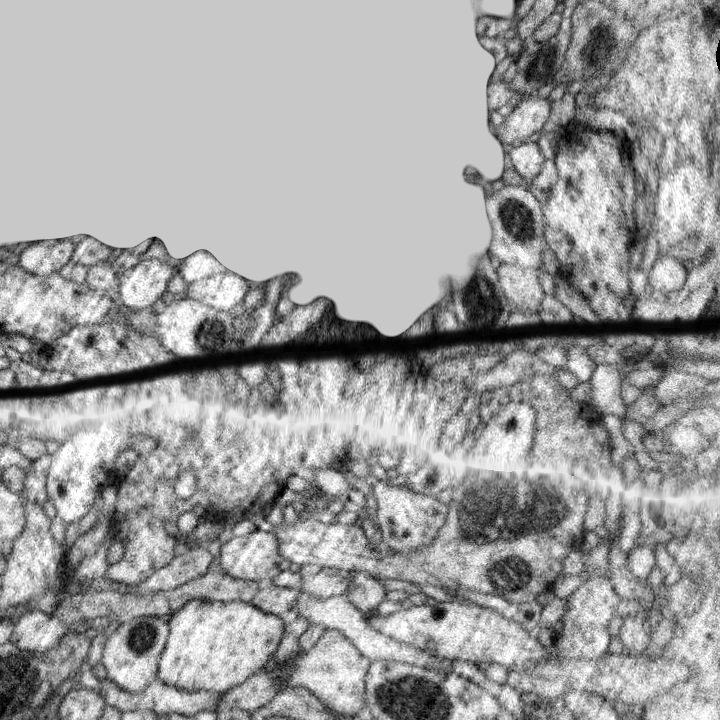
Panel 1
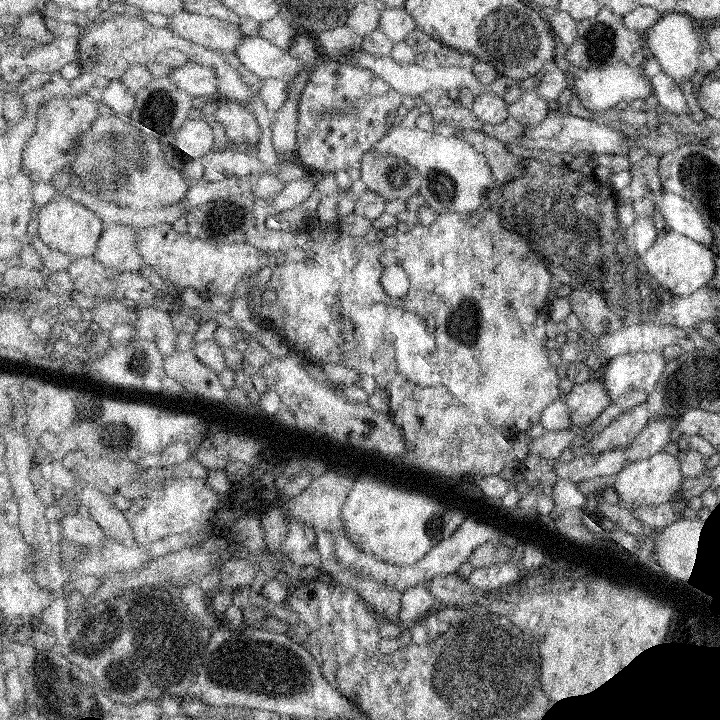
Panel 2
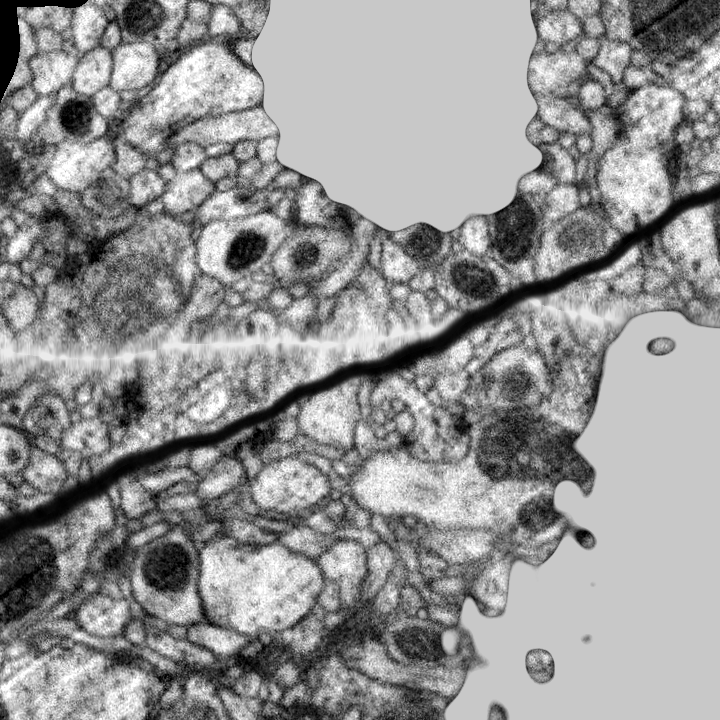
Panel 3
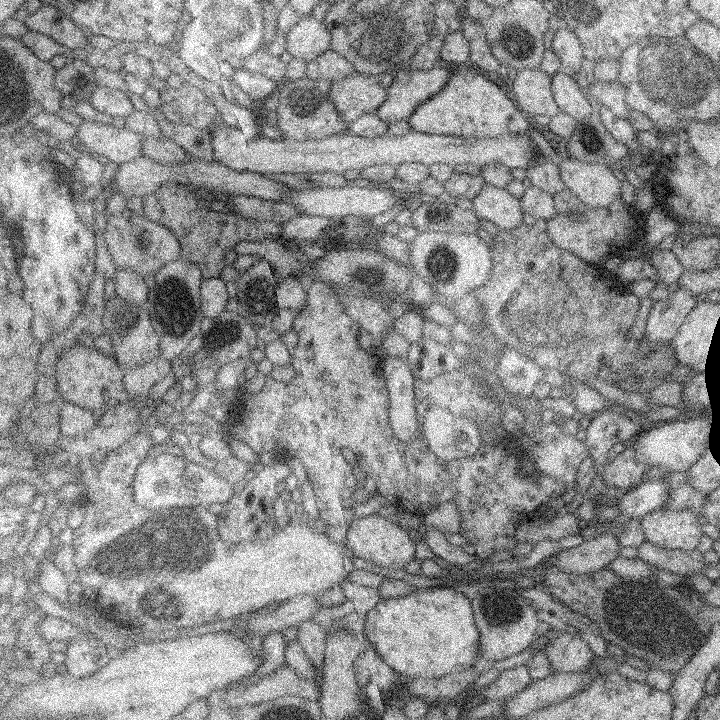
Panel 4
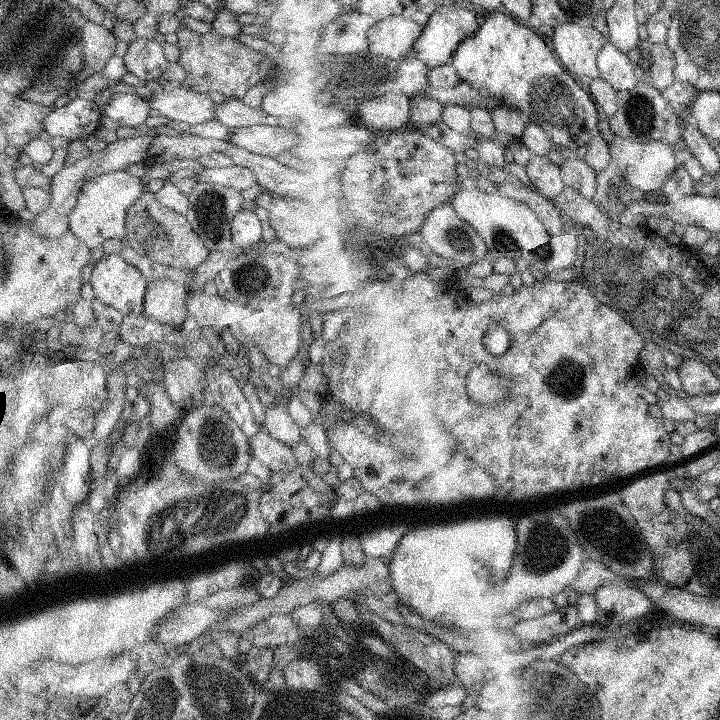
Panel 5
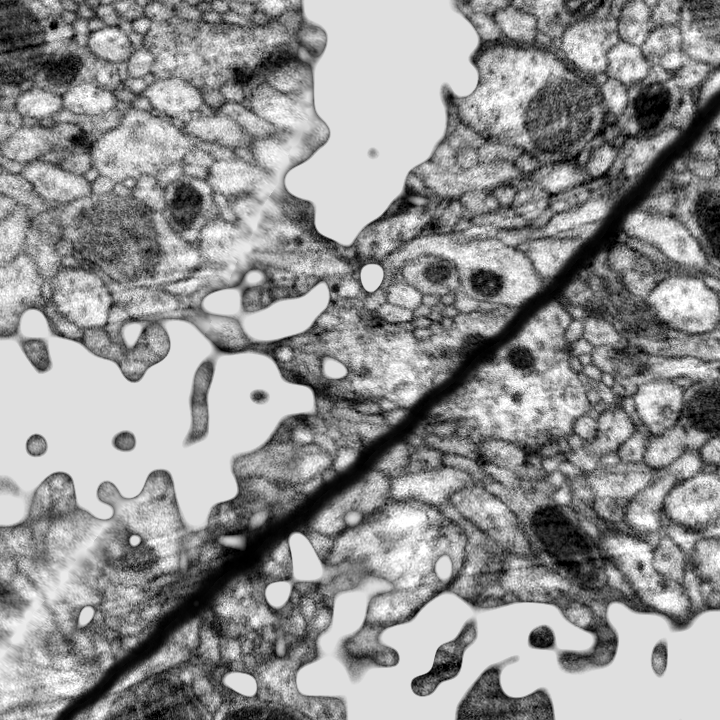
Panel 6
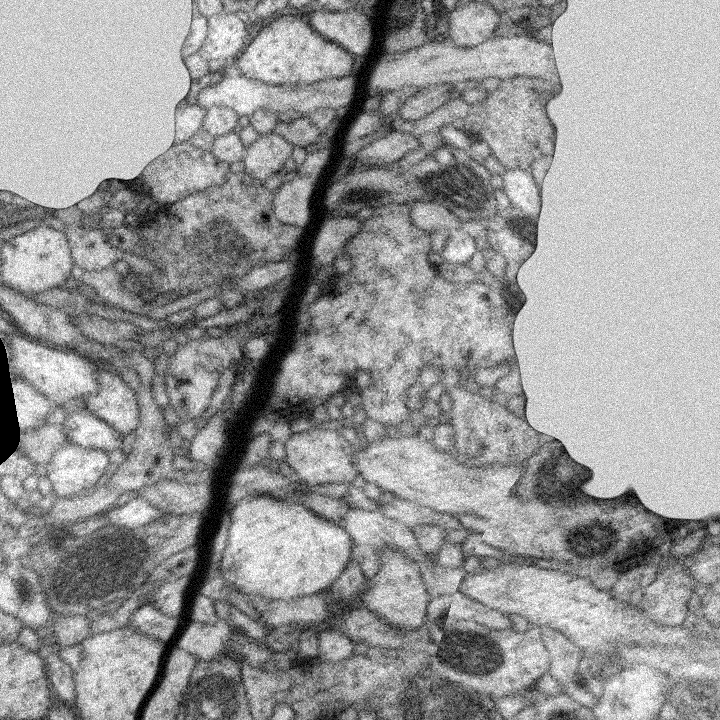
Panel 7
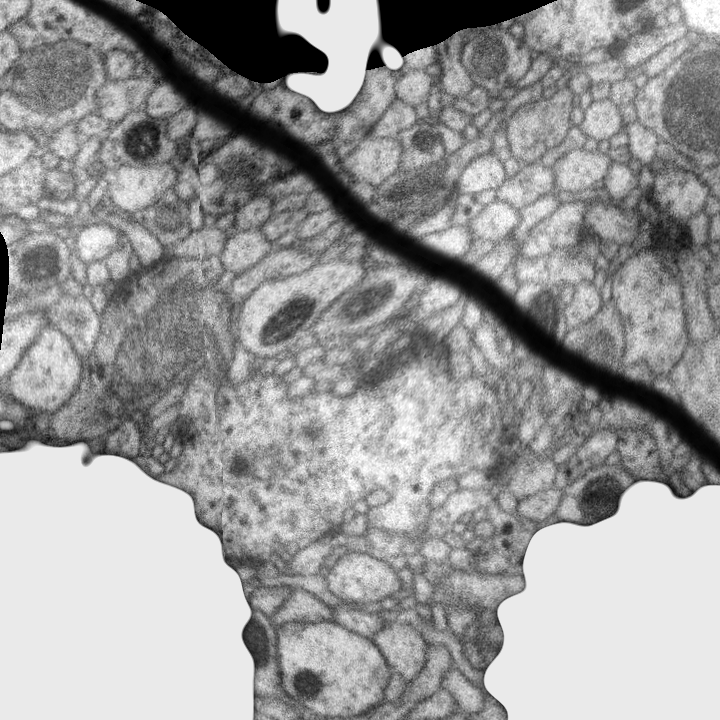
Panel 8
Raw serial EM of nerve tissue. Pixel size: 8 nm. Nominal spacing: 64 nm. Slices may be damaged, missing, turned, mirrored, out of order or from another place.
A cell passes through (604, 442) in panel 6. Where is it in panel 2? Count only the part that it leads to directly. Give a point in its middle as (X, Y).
(588, 402)

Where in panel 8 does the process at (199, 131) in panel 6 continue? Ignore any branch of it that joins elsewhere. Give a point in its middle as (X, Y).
(498, 220)

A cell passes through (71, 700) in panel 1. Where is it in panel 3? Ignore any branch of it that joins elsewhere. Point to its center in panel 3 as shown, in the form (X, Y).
(99, 616)

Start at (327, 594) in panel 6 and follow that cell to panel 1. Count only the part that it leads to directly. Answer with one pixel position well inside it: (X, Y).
(223, 645)

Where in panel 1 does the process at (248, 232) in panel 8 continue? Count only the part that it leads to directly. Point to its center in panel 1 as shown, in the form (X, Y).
(138, 286)

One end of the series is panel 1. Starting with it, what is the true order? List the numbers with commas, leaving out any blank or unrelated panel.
1, 7, 4, 3, 8, 5, 2, 6

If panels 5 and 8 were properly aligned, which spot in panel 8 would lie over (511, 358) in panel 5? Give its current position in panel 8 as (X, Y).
(295, 448)

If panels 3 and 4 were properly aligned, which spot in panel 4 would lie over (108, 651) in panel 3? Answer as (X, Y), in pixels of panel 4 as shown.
(563, 688)

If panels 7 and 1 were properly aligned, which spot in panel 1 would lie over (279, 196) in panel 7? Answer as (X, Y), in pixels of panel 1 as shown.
(161, 327)

